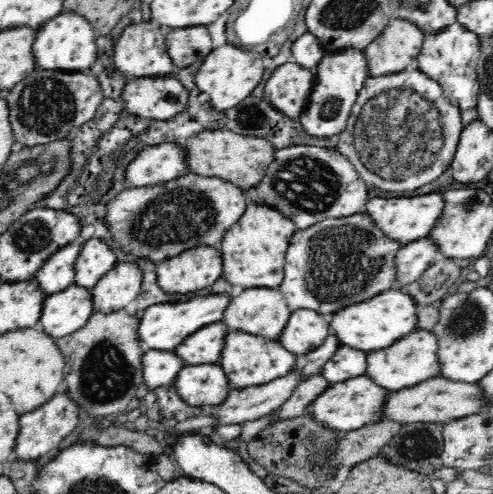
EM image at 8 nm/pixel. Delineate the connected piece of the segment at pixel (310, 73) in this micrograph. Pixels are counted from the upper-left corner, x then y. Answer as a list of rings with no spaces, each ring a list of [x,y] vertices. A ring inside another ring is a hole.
[[[293,61],[286,62],[283,66],[279,66],[277,70],[270,72],[269,82],[265,84],[263,93],[265,98],[271,103],[279,112],[285,116],[299,120],[303,114],[307,104],[309,104],[309,96],[313,92],[315,86],[315,70],[308,69],[299,63]]]

